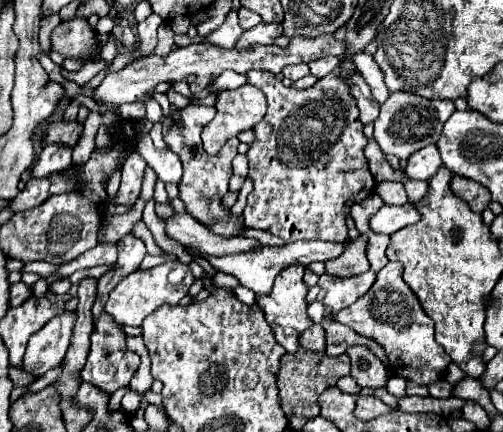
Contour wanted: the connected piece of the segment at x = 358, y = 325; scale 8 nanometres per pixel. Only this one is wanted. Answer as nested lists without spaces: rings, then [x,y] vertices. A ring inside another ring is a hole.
[[[389,262],[381,272],[377,272],[375,284],[369,288],[369,292],[363,298],[359,298],[355,304],[335,314],[335,322],[345,324],[351,330],[355,330],[359,336],[371,338],[377,344],[381,344],[389,368],[403,370],[403,372],[393,372],[393,376],[401,376],[419,386],[429,386],[445,376],[451,358],[443,352],[441,346],[435,344],[433,320],[423,312],[417,296],[403,282],[401,274],[403,274],[403,264]],[[407,356],[411,362],[407,362]]]

